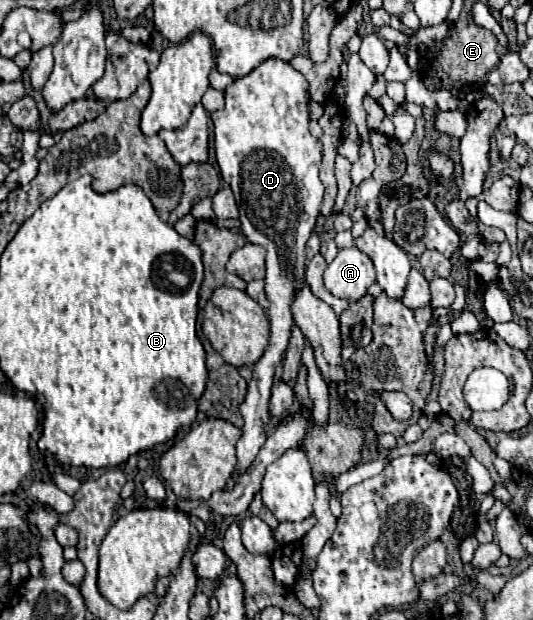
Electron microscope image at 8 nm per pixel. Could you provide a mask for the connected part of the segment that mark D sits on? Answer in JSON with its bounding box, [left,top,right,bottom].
[211,57,323,479]

